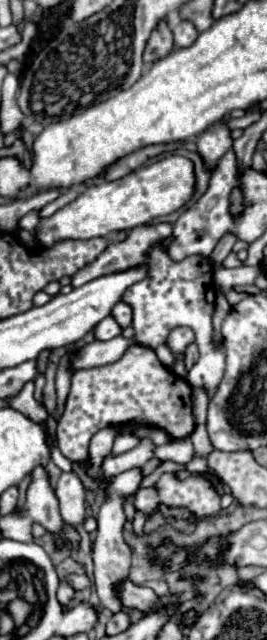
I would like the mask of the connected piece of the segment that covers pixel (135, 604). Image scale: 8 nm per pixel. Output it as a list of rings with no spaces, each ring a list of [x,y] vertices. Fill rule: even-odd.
[[[130,580],[124,582],[124,588],[120,592],[120,600],[122,600],[124,608],[138,608],[146,614],[160,608],[160,604],[156,604],[158,596],[154,594],[154,590],[144,588],[144,586],[136,586]]]

